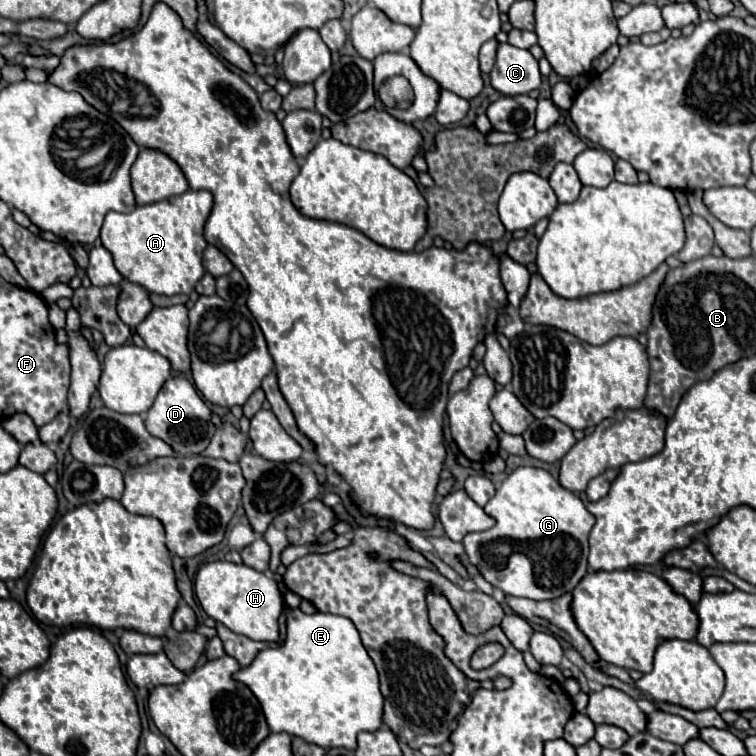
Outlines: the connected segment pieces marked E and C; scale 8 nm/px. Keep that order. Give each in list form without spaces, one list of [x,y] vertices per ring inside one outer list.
[[[299,608],[285,610],[287,638],[281,646],[271,646],[267,650],[257,652],[255,660],[233,674],[237,682],[243,682],[259,700],[265,720],[271,732],[287,732],[291,736],[299,736],[311,744],[319,744],[323,748],[341,746],[347,750],[357,748],[357,734],[367,730],[375,732],[381,726],[383,714],[383,696],[379,692],[379,676],[377,670],[359,640],[359,632],[349,618],[335,614],[305,614]]]
[[[499,44],[497,62],[491,70],[491,86],[503,96],[529,94],[541,86],[541,72],[537,60],[529,50],[511,44]]]

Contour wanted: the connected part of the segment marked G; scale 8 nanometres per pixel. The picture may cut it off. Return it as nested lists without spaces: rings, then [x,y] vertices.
[[[521,466],[513,470],[495,496],[485,504],[485,512],[491,514],[497,524],[483,532],[471,532],[463,538],[463,546],[469,562],[481,572],[481,576],[495,588],[509,596],[529,600],[555,600],[567,592],[573,592],[577,584],[587,576],[587,554],[589,554],[589,532],[595,518],[587,512],[585,504],[577,494],[559,486],[559,482],[541,468]]]

